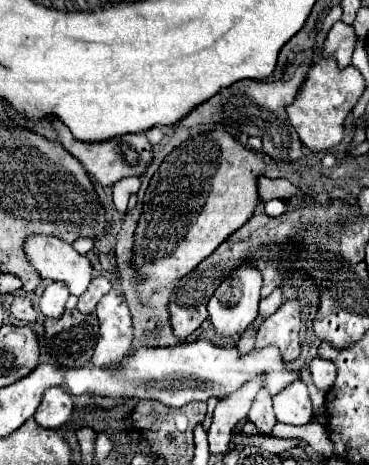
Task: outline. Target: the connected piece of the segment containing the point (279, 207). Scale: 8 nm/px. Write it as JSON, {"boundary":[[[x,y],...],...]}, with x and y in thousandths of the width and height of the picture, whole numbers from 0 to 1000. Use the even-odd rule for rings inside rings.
{"boundary":[[[734,428],[734,432],[713,437],[713,449],[707,449],[707,458],[729,462],[729,467],[756,467],[767,454],[772,454],[772,441],[756,428]]]}

